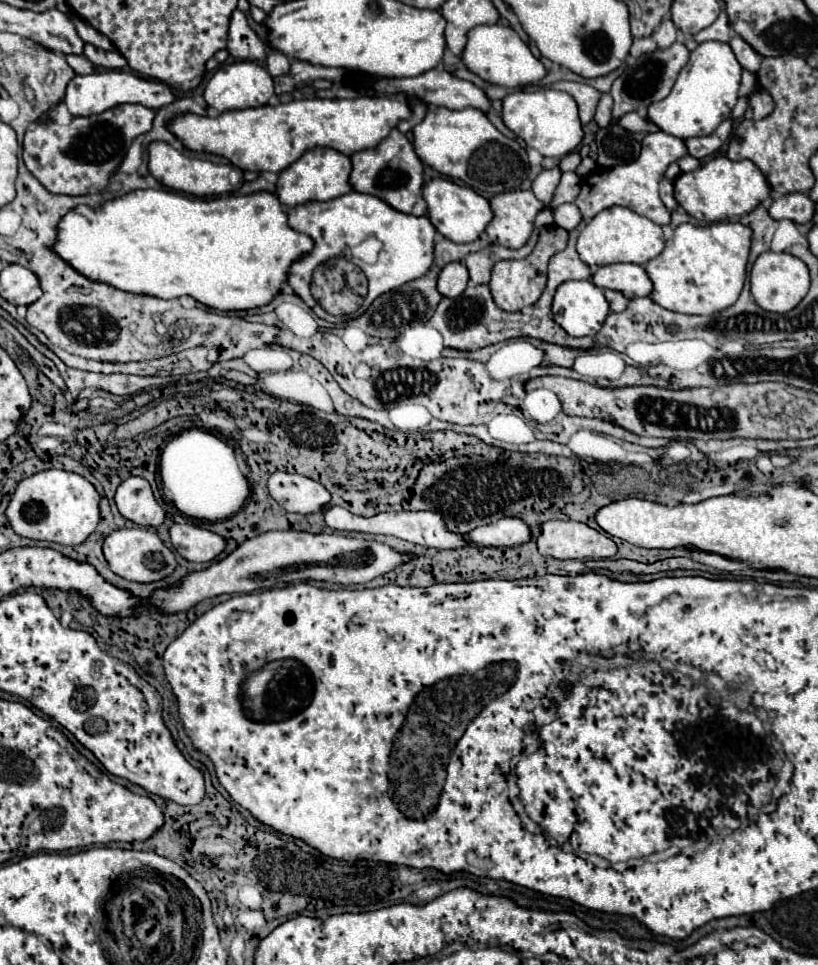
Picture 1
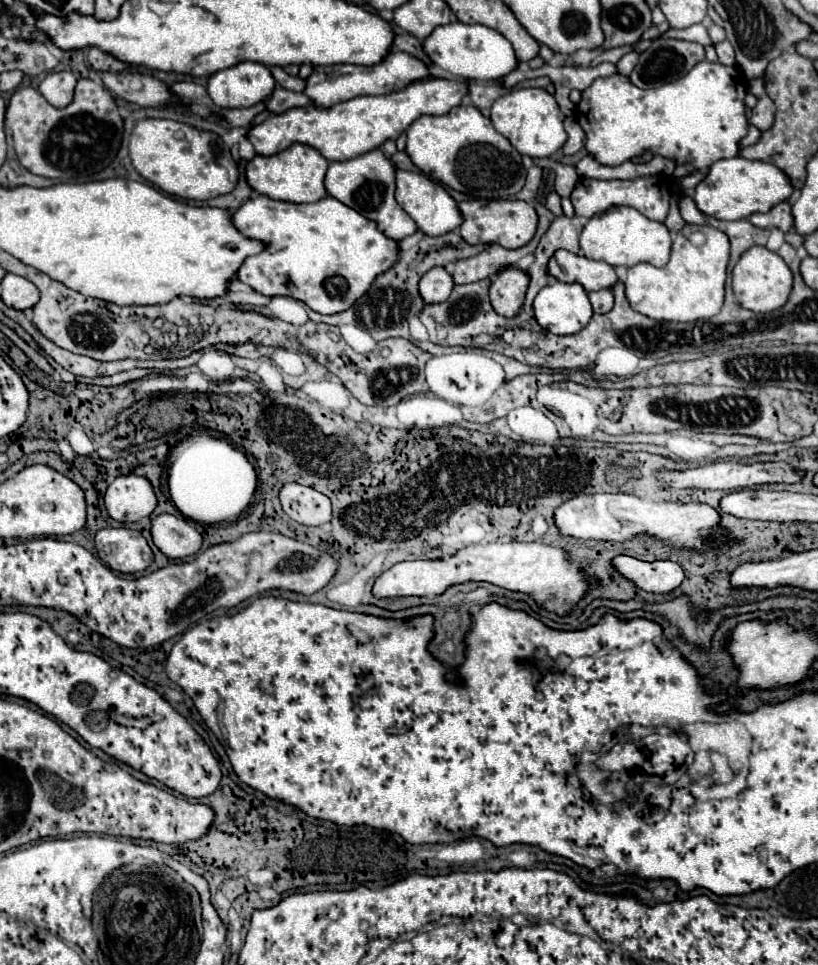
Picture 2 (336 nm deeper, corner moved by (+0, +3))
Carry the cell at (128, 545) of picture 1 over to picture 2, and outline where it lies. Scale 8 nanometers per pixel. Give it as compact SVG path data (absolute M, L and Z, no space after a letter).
M101 529L95 535L97 557L103 565L119 573L139 573L153 563L147 539L133 529Z

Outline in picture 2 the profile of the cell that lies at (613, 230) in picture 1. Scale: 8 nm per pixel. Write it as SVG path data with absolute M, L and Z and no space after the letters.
M613 207L609 211L593 215L581 233L581 251L587 259L605 261L613 267L633 267L641 261L651 263L655 267L663 267L669 261L671 251L671 235L669 229L659 223L651 221L641 215L637 209L631 207Z

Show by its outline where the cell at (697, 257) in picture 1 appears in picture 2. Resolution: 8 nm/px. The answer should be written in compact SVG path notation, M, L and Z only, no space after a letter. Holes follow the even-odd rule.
M687 225L677 233L673 241L671 259L665 267L653 267L649 263L637 263L629 269L625 279L625 293L631 307L647 317L663 319L663 321L697 321L709 319L719 313L725 295L725 279L727 279L727 263L729 263L729 241L727 235L711 225ZM695 231L705 235L701 245L693 245L689 235Z

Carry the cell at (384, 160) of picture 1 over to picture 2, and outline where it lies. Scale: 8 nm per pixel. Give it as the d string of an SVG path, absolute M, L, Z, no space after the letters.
M377 147L355 159L331 163L327 169L327 177L325 177L325 189L331 197L363 213L367 219L373 219L379 225L379 229L387 233L387 237L401 241L407 235L413 235L417 231L417 225L405 213L405 209L395 201L395 171L397 169L393 161L385 157L385 153Z

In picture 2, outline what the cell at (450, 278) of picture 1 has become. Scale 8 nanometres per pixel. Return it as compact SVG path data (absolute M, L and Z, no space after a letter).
M443 267L427 271L419 281L419 293L425 303L443 303L451 295L453 287L453 277Z

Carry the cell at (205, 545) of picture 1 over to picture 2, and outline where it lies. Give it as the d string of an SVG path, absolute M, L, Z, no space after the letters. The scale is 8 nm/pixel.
M163 513L153 519L151 535L153 543L169 559L183 559L195 555L203 543L201 533L193 525L189 525L183 517L175 517L169 513Z

